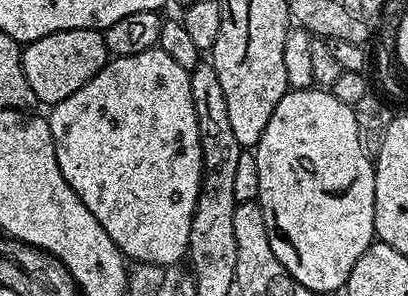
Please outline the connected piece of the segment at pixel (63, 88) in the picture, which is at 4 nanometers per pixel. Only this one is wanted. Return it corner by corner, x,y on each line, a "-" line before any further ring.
94,28
62,30
27,41
23,45
20,57
30,90
34,90
41,105
44,103
48,104
47,106
54,106
70,98
70,94
82,90
82,86
93,80
109,59
103,31

